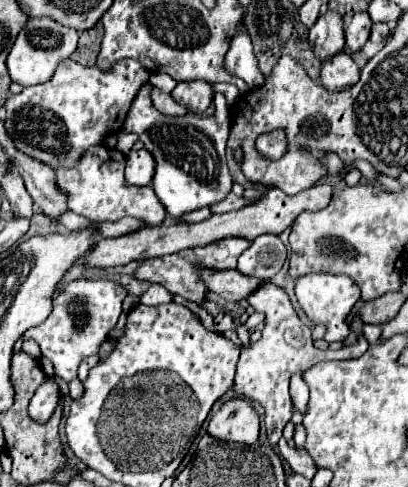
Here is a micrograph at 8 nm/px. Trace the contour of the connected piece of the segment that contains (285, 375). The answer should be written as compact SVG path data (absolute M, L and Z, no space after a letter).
M262 282L248 298L248 304L256 310L262 312L264 318L264 328L262 328L262 338L258 342L252 342L250 348L242 348L240 360L238 360L238 370L236 370L236 380L234 380L234 392L258 406L264 408L264 426L266 434L272 446L278 444L282 438L282 428L290 422L292 418L292 398L290 398L290 378L296 372L302 372L322 360L346 360L346 358L358 358L368 350L368 342L358 338L354 346L340 348L340 350L318 350L314 348L312 342L312 330L300 322L296 316L288 294L278 288L272 282Z

